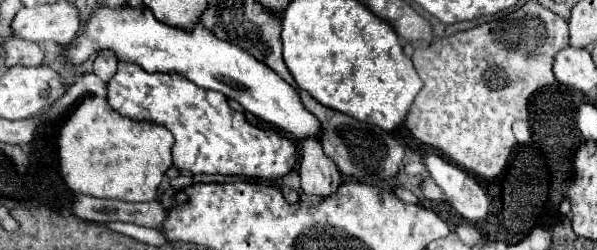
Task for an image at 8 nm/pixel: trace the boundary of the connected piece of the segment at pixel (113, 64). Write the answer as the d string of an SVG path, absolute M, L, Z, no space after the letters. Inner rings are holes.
M101 50L93 62L93 72L103 80L107 82L113 72L117 70L117 54L111 52L111 50Z

